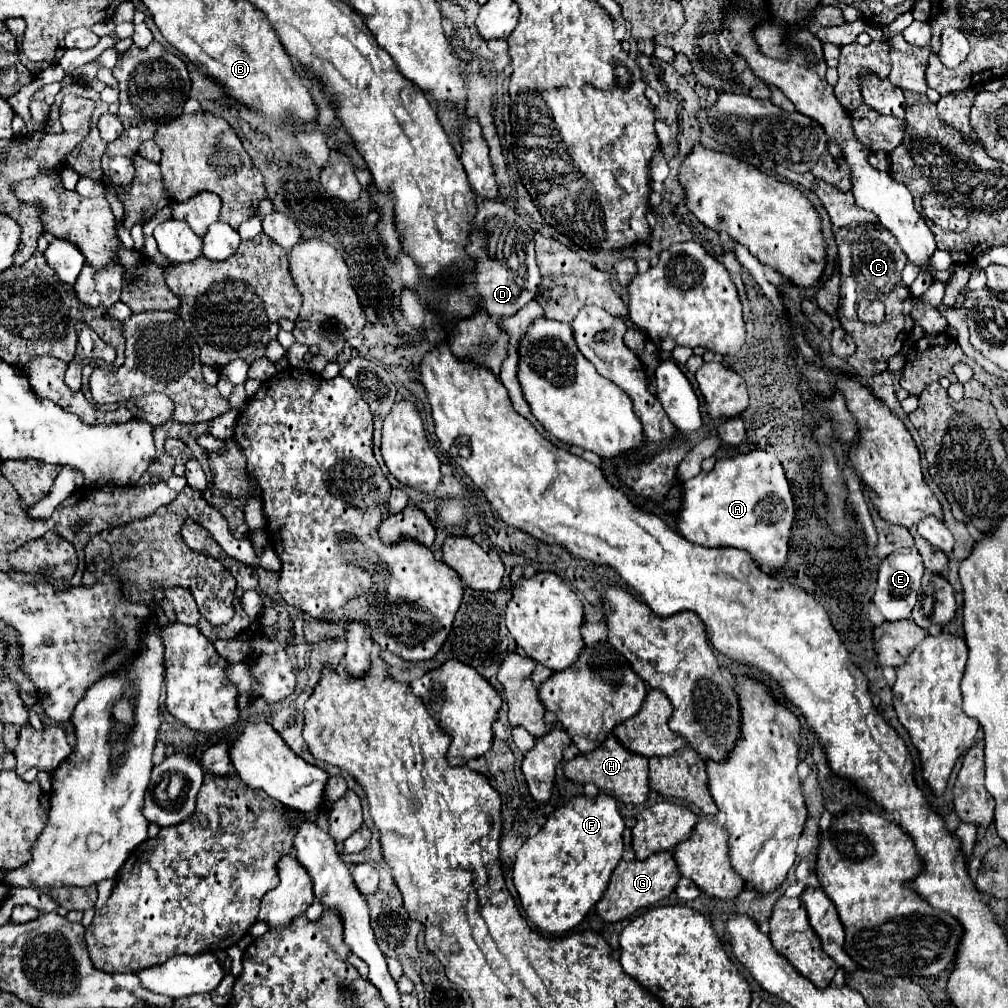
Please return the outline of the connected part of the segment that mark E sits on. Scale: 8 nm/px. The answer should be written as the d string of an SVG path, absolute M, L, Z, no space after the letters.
M899 548L891 556L887 556L879 568L879 580L877 580L877 590L873 596L873 602L881 610L881 614L887 620L901 620L909 618L917 596L921 592L921 578L923 578L923 558L917 548Z

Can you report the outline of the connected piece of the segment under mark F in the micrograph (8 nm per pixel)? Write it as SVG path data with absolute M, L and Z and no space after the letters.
M575 796L559 806L539 834L519 848L513 882L525 914L537 930L565 934L583 922L587 912L605 894L609 878L621 860L623 830L625 822L613 796Z

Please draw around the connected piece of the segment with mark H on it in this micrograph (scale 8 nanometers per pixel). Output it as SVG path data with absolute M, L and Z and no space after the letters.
M609 736L599 748L595 748L593 752L587 754L579 754L577 758L573 758L571 762L565 764L565 776L571 782L577 784L595 784L599 790L611 792L613 796L617 796L623 804L643 804L649 798L649 764L645 756L637 756L633 752L629 752L627 748L623 748L623 744L615 738Z

